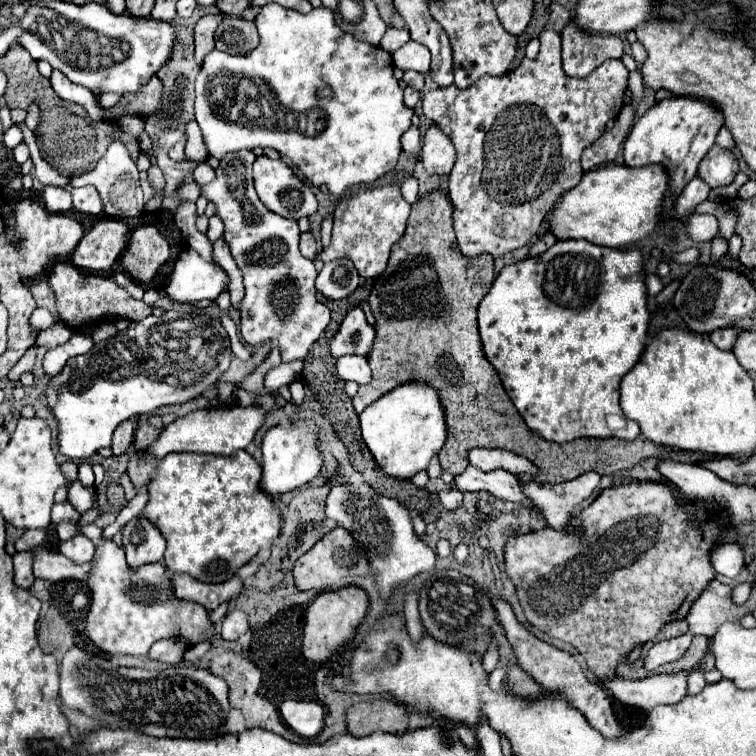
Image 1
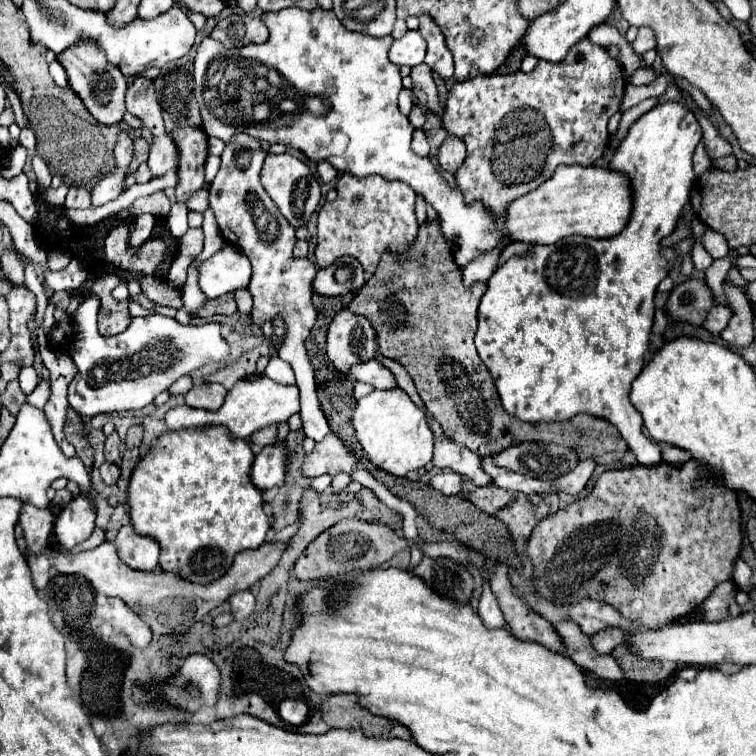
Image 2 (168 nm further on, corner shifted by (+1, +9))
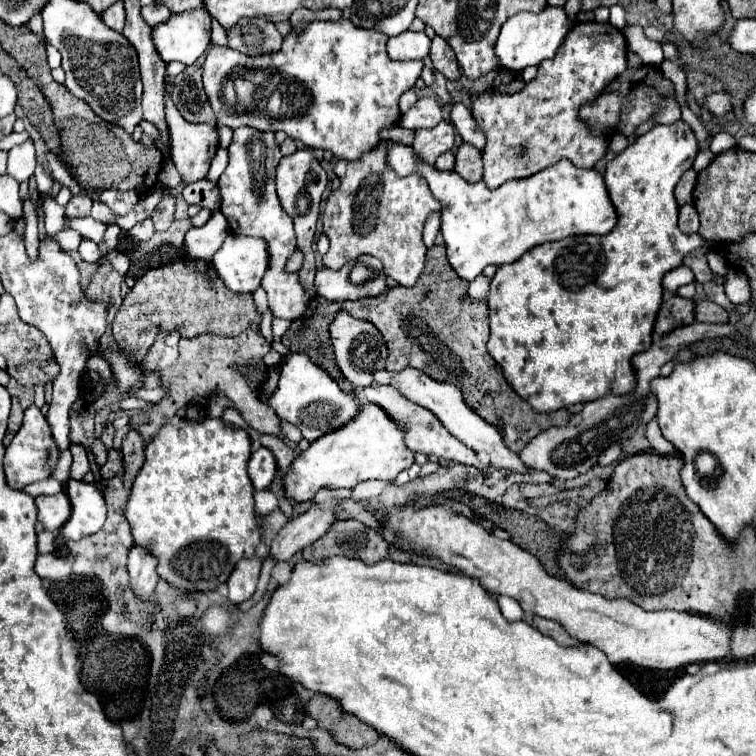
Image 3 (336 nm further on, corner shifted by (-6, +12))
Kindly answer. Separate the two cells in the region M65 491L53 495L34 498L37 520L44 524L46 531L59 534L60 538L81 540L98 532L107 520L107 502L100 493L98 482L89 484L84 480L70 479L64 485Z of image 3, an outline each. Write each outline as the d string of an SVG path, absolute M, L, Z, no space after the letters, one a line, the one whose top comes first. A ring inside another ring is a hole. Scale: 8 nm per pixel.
M70 479L64 488L70 499L71 514L61 526L60 538L78 541L100 531L107 520L107 502L100 493L98 482L89 484Z
M66 491L53 495L41 495L34 498L37 520L44 524L46 531L60 534L61 526L71 514L71 503Z

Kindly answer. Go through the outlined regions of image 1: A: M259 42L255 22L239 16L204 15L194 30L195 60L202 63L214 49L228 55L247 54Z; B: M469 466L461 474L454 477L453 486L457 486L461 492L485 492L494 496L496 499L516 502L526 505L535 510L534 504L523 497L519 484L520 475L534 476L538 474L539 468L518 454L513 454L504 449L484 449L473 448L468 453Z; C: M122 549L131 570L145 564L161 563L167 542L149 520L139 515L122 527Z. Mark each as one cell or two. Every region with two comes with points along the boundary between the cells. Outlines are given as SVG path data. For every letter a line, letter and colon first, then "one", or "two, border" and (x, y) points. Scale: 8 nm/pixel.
A: two, border (222, 16), (213, 36), (215, 48)
B: two, border (469, 465), (476, 465), (484, 471), (501, 468), (518, 477)
C: one

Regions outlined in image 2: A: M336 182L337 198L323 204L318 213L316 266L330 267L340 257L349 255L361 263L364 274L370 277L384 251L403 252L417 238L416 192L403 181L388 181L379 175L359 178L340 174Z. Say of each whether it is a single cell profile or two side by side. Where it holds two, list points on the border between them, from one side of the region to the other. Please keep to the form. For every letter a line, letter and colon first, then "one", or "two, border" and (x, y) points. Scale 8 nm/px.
A: one

